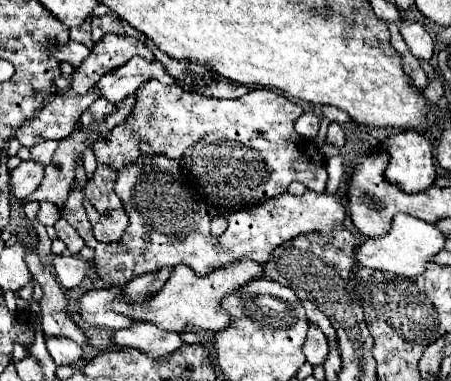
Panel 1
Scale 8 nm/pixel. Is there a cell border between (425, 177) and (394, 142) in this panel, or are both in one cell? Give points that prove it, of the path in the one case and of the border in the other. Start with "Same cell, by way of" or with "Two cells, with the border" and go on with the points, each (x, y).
Same cell, by way of (412, 163), (409, 146)

